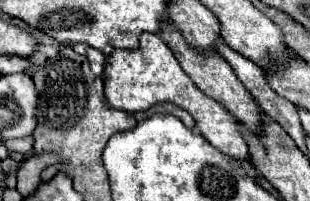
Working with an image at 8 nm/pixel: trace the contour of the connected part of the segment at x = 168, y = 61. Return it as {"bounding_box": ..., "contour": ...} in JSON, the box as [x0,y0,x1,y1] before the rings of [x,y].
{"bounding_box":[103,34,249,160],"contour":[[[141,34],[137,50],[115,50],[107,58],[107,66],[109,68],[105,68],[103,72],[105,98],[113,108],[129,114],[137,114],[137,112],[147,112],[151,106],[159,102],[173,102],[195,118],[199,132],[217,150],[221,150],[223,154],[235,160],[249,158],[249,146],[239,130],[239,122],[219,102],[205,96],[193,84],[193,80],[181,70],[175,54],[159,34]]]}

